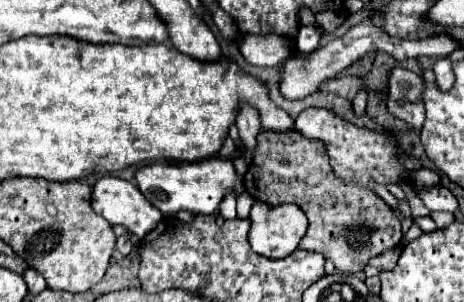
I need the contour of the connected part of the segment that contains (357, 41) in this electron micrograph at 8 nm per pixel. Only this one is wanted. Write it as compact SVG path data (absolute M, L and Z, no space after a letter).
M366 17L362 23L354 25L346 35L342 35L342 39L334 39L326 47L320 47L308 55L288 59L284 65L282 81L280 81L280 91L286 99L304 99L308 93L314 93L322 81L336 77L338 73L342 73L344 69L360 61L370 51L384 51L384 53L390 53L396 61L404 61L410 57L418 57L418 41L392 39L388 37L388 33L382 33L382 29L378 29L370 21L370 17Z

